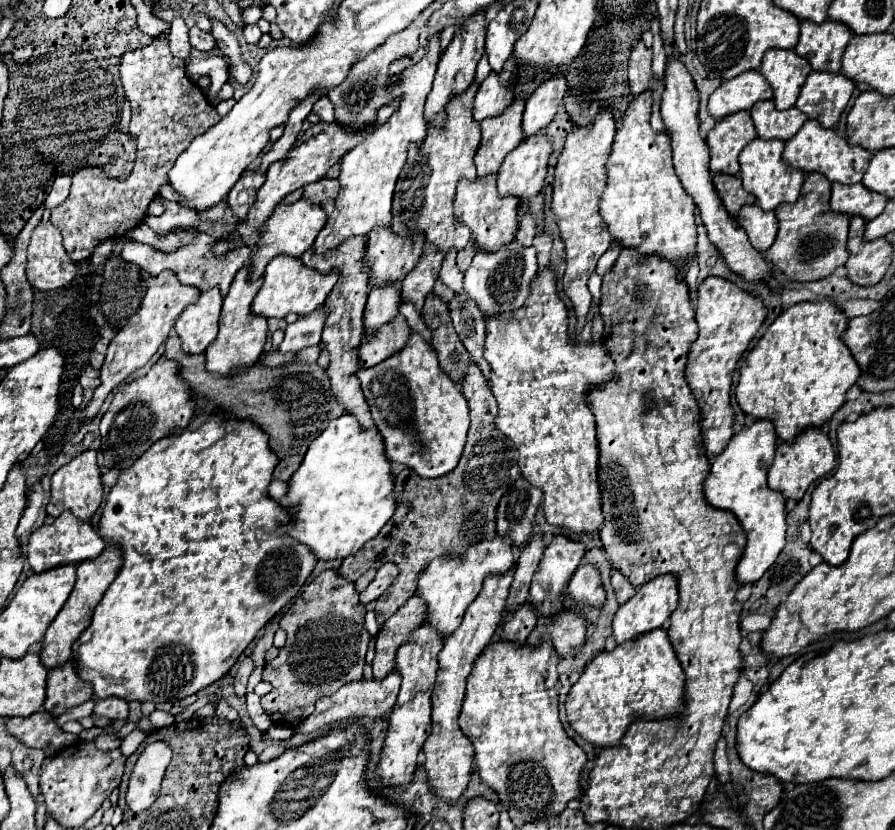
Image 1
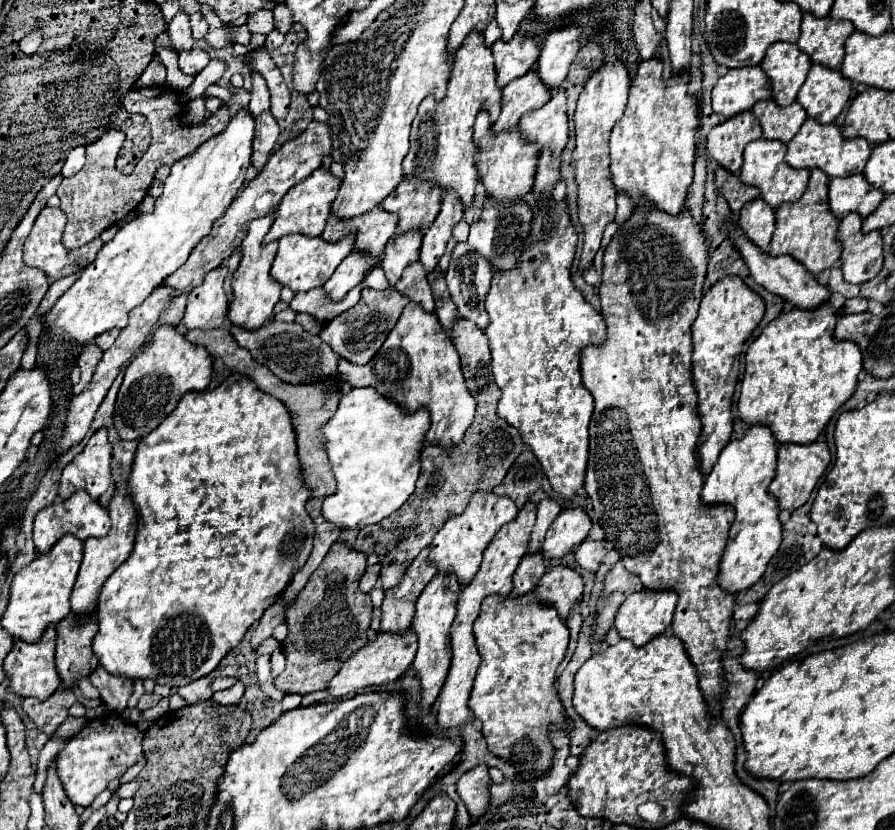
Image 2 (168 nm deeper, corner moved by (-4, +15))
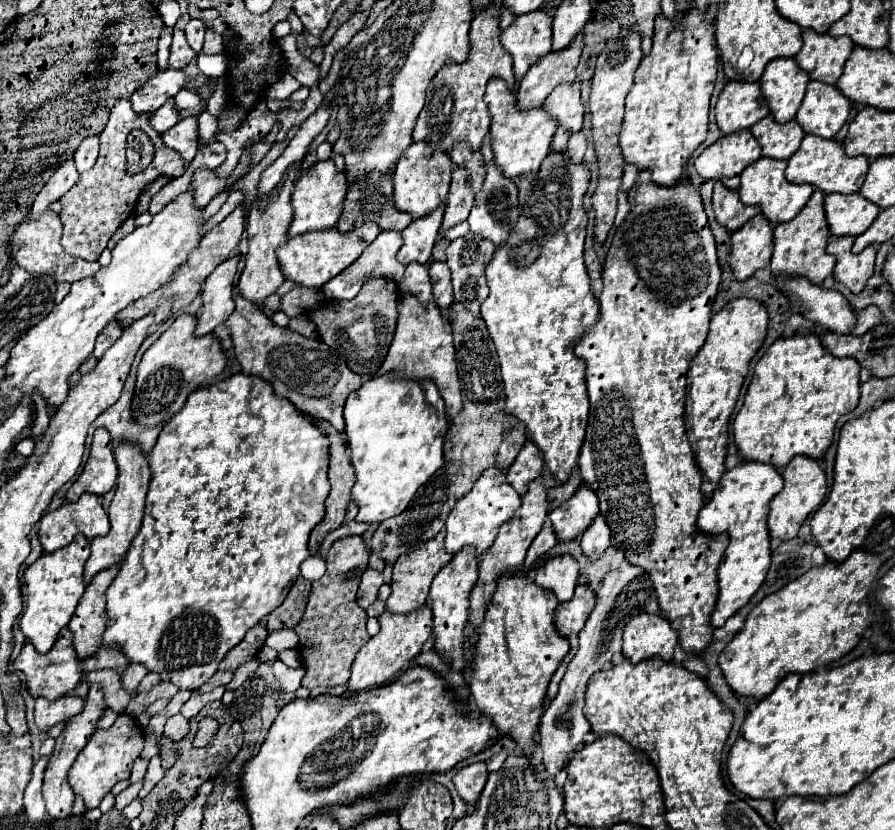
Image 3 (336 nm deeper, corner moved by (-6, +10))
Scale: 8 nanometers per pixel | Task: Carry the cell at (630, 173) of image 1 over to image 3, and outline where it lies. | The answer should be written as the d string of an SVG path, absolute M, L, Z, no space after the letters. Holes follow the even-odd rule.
M696 4L680 22L670 22L662 14L656 18L652 52L642 58L634 86L626 96L620 148L624 162L648 170L658 186L678 184L684 178L688 158L706 140L710 96L718 72L716 62L714 24L698 12Z

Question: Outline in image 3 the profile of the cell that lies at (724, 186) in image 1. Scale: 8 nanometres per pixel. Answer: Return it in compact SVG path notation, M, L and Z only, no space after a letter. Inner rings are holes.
M722 182L714 184L714 196L712 196L712 204L714 204L714 214L716 220L728 228L728 230L738 230L744 222L748 222L752 216L760 214L760 206L748 206L744 202L740 202L738 192L728 190L726 186L722 186Z

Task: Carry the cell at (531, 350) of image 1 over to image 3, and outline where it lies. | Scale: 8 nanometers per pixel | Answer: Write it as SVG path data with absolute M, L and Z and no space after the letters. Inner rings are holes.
M554 152L534 178L520 178L522 216L510 240L486 266L490 294L480 310L500 358L506 412L524 422L558 482L568 482L578 466L590 410L584 384L586 364L574 356L572 346L600 320L582 258L588 222L582 198L588 180L590 174L582 164L572 164Z

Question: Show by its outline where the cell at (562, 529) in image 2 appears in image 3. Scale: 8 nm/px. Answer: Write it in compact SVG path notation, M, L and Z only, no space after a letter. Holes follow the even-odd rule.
M580 486L578 492L564 506L550 512L550 522L556 538L560 542L566 542L576 540L582 532L586 532L586 528L594 522L598 514L600 510L596 494L590 488Z

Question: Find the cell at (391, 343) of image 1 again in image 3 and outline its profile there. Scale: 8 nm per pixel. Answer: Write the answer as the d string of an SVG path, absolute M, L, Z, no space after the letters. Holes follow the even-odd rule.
M372 278L368 280L356 298L322 304L318 310L308 312L310 320L316 324L322 342L330 348L338 350L346 364L356 374L374 374L382 360L388 354L388 346L392 342L398 318L398 290L396 282L388 278Z

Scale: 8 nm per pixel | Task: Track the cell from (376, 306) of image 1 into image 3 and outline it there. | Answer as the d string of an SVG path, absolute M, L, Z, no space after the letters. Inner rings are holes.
M444 204L438 206L438 210L430 212L428 216L412 220L410 226L402 230L404 244L396 254L398 262L408 266L410 262L426 264L430 260L430 254L438 236L438 228L442 224L442 216L444 216Z

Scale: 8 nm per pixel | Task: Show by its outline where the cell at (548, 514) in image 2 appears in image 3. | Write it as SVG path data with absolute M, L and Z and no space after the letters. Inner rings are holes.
M574 474L566 484L554 486L554 488L550 490L550 494L548 494L548 512L556 510L556 508L562 506L564 502L568 502L568 500L574 496L574 492L578 490L580 484L582 484L582 482L580 482L580 476Z

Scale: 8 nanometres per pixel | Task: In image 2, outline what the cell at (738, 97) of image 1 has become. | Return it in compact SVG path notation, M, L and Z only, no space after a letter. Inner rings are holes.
M758 65L730 69L712 89L712 109L724 117L750 111L764 99L770 99L770 85L766 73Z

